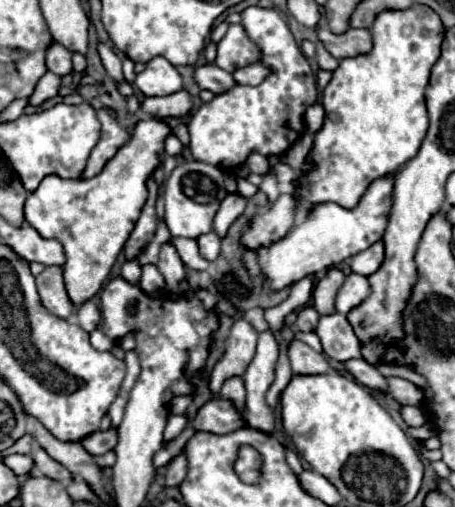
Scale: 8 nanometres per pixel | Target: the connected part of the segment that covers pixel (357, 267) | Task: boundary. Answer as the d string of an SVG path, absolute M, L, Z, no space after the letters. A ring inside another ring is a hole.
M376 242L368 250L356 254L352 258L352 272L362 274L362 276L370 276L370 274L378 272L382 262L384 262L384 242Z

